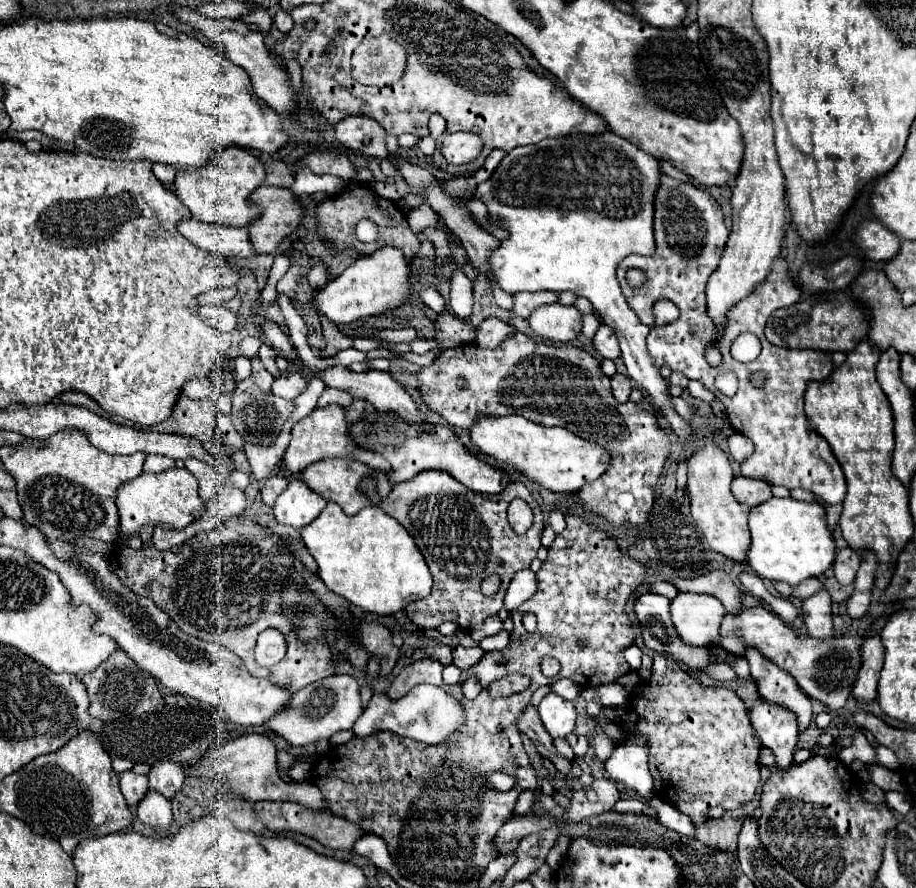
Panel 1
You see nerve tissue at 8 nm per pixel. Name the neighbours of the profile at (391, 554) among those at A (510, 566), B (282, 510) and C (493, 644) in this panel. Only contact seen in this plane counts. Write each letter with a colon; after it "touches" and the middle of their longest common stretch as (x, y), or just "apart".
A: touches (419, 552)
B: touches (315, 517)
C: apart

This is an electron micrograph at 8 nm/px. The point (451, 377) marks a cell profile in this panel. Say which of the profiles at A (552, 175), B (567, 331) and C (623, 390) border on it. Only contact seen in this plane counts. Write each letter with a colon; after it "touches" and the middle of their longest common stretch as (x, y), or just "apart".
A: touches (652, 405)
B: touches (548, 341)
C: touches (613, 395)

